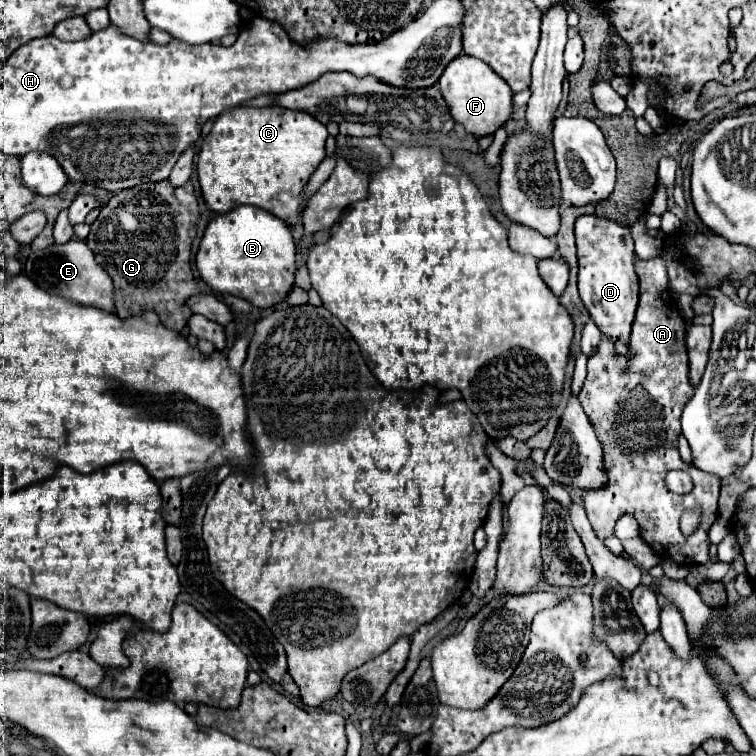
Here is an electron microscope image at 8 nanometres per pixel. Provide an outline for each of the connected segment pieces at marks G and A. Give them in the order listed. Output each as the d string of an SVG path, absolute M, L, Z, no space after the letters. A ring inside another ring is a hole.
M163 180L155 184L145 184L143 188L121 190L101 208L99 218L91 224L87 246L93 250L95 260L113 280L117 316L129 318L153 310L159 314L161 322L171 330L181 332L187 326L189 318L193 316L193 310L187 306L187 300L199 294L197 282L191 272L191 246L197 234L197 222L199 222L199 206L191 182L173 188L169 180Z
M655 258L655 260L637 260L635 262L635 272L641 282L641 298L639 298L639 308L635 314L633 322L633 332L631 332L631 342L629 348L635 352L633 358L617 358L613 352L613 344L609 340L601 340L599 350L595 356L589 358L587 368L587 380L583 384L583 390L579 392L579 402L589 416L589 422L595 428L595 434L599 442L603 444L605 452L605 464L607 464L607 474L609 474L609 484L607 488L599 492L583 492L581 500L587 510L587 518L595 530L595 534L605 540L607 536L613 534L613 526L619 516L623 514L633 514L639 522L641 528L641 538L655 550L659 558L669 558L677 564L705 564L709 560L709 528L717 520L717 498L719 498L719 488L721 488L721 478L715 474L699 472L695 466L689 466L681 460L679 450L677 450L677 436L681 434L681 412L687 404L687 400L693 396L693 386L689 382L689 362L687 362L687 348L685 348L685 328L681 322L681 314L673 310L673 300L667 290L667 266L665 258ZM669 470L685 470L693 478L693 492L679 496L671 492L665 484L665 474ZM701 506L703 508L703 522L699 530L685 538L679 530L679 518L683 510L693 510Z

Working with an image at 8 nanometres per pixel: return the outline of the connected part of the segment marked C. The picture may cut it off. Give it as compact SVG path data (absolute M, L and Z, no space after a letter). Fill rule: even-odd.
M231 108L221 114L209 136L203 138L203 146L197 160L197 174L205 204L213 212L231 212L239 204L259 206L277 218L281 218L287 226L297 226L301 222L301 212L305 208L305 200L301 200L301 192L307 186L311 174L317 170L321 160L327 156L325 140L327 128L319 124L307 112L283 110L283 108Z

